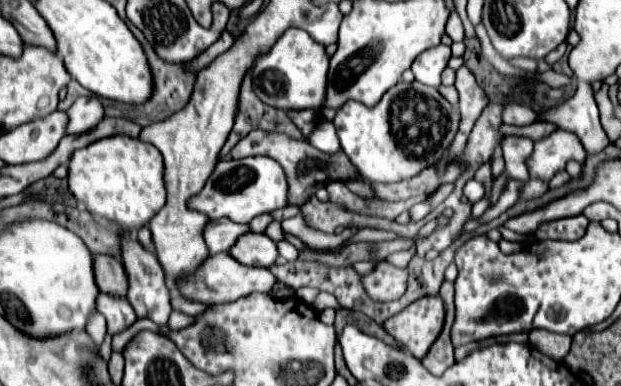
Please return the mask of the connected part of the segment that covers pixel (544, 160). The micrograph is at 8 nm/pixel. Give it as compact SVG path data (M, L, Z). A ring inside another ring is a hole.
M554 131L550 137L536 141L534 153L528 159L530 179L552 179L552 175L566 167L570 159L582 163L586 159L586 151L576 133L570 131Z

